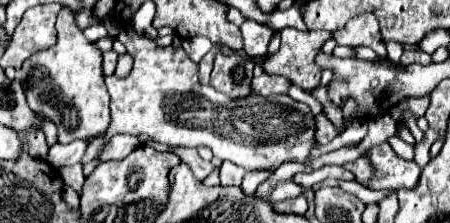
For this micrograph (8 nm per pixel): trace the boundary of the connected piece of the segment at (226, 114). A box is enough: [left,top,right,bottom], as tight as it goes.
[82,30,318,172]

